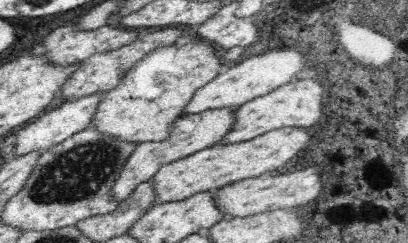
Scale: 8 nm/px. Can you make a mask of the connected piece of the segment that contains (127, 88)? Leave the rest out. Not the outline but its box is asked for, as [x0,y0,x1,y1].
[91,41,228,144]

